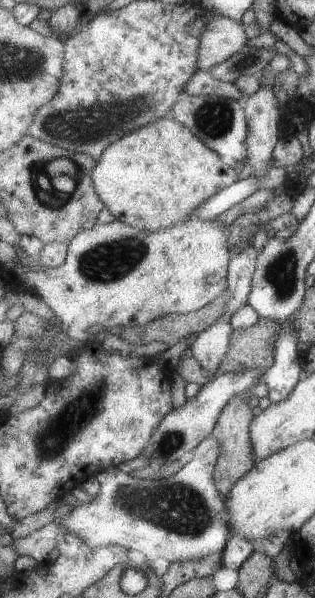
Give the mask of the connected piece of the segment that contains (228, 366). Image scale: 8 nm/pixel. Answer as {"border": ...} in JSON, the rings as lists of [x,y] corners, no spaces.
{"border":[[[261,317],[250,327],[235,329],[231,334],[230,346],[221,360],[218,375],[250,368],[266,371],[275,364],[275,344],[279,338],[277,322]]]}

